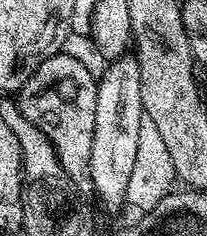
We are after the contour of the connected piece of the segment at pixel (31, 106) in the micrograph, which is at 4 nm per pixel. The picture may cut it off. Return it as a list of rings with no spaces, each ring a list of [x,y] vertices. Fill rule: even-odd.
[[[60,52],[44,58],[37,67],[41,74],[36,71],[30,74],[16,95],[17,107],[32,126],[38,126],[49,138],[49,143],[57,153],[61,173],[72,179],[78,191],[88,191],[91,140],[95,132],[97,78],[87,72],[79,60],[71,60],[71,56]]]

